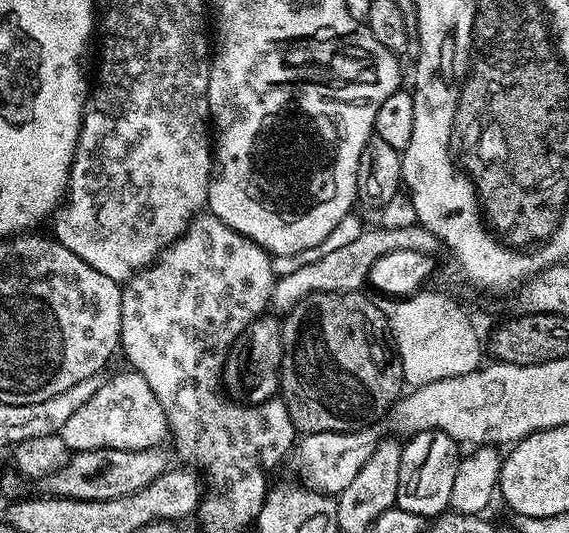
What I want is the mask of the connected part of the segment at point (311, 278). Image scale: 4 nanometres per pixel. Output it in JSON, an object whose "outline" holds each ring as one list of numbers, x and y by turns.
{"outline":[[420,225,408,228,363,229,362,234,356,236,356,240,351,240,349,244,328,252,328,256,322,256,320,260,314,260,312,264,304,264,300,268,296,268,296,272,281,275,275,281,270,306,273,309,282,310,281,312,288,312,297,302,302,302,310,294,353,294,361,291,362,285,364,287,367,285,369,270,372,268,373,262,382,256,403,250,433,255,439,246,438,237]]}

